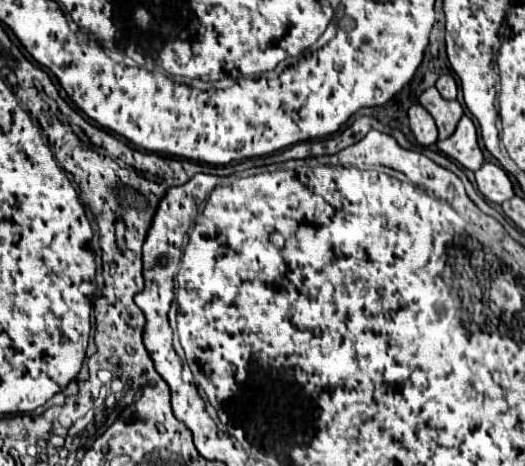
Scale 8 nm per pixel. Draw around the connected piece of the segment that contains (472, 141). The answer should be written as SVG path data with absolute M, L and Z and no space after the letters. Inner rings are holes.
M464 115L456 127L456 131L444 139L444 141L436 141L436 147L456 159L460 165L464 165L466 169L470 171L476 171L480 169L484 157L482 157L482 151L478 147L478 135L476 135L476 127L472 123L472 119L468 115Z

